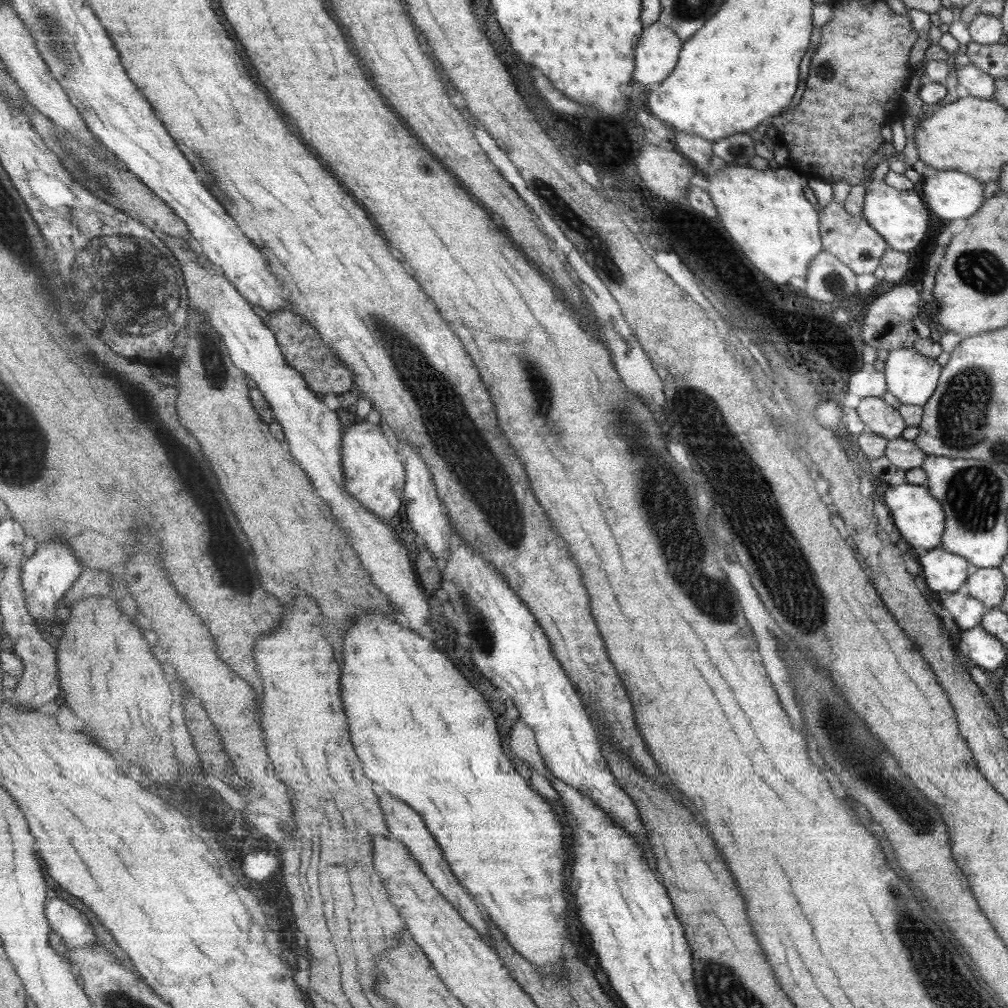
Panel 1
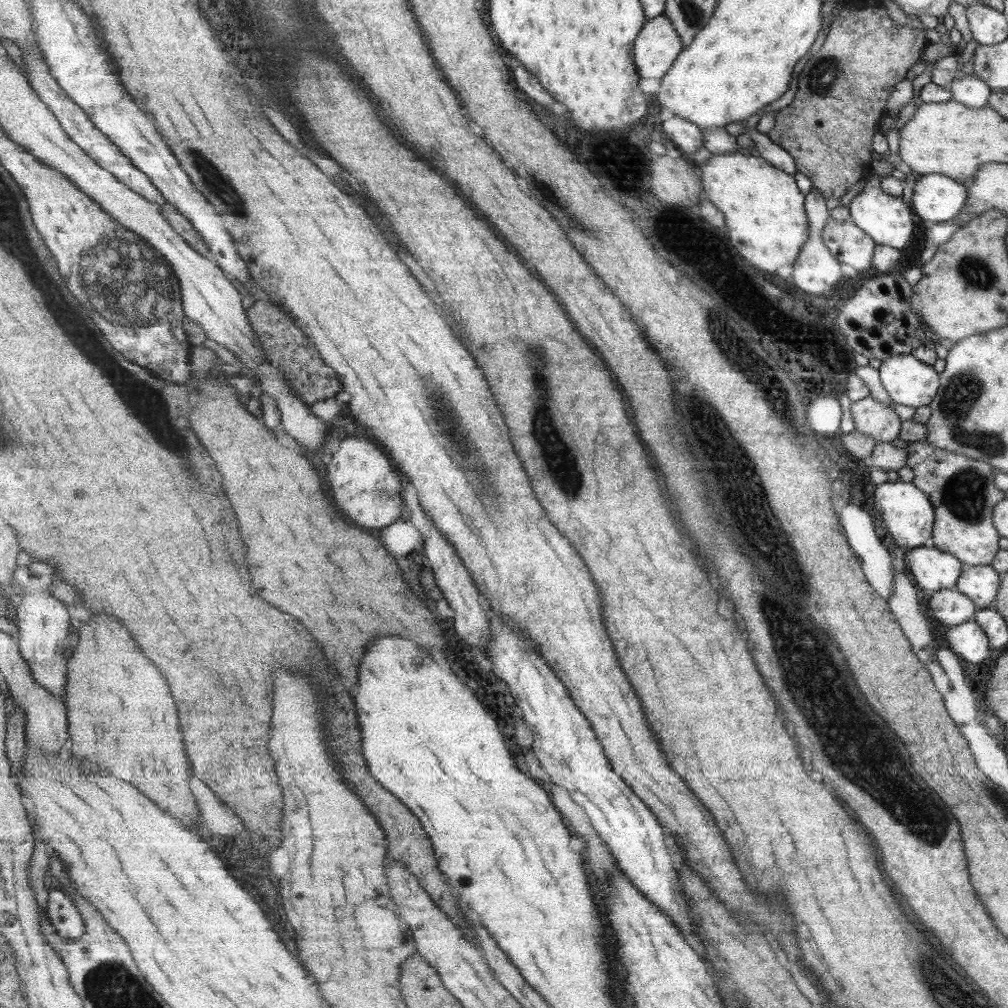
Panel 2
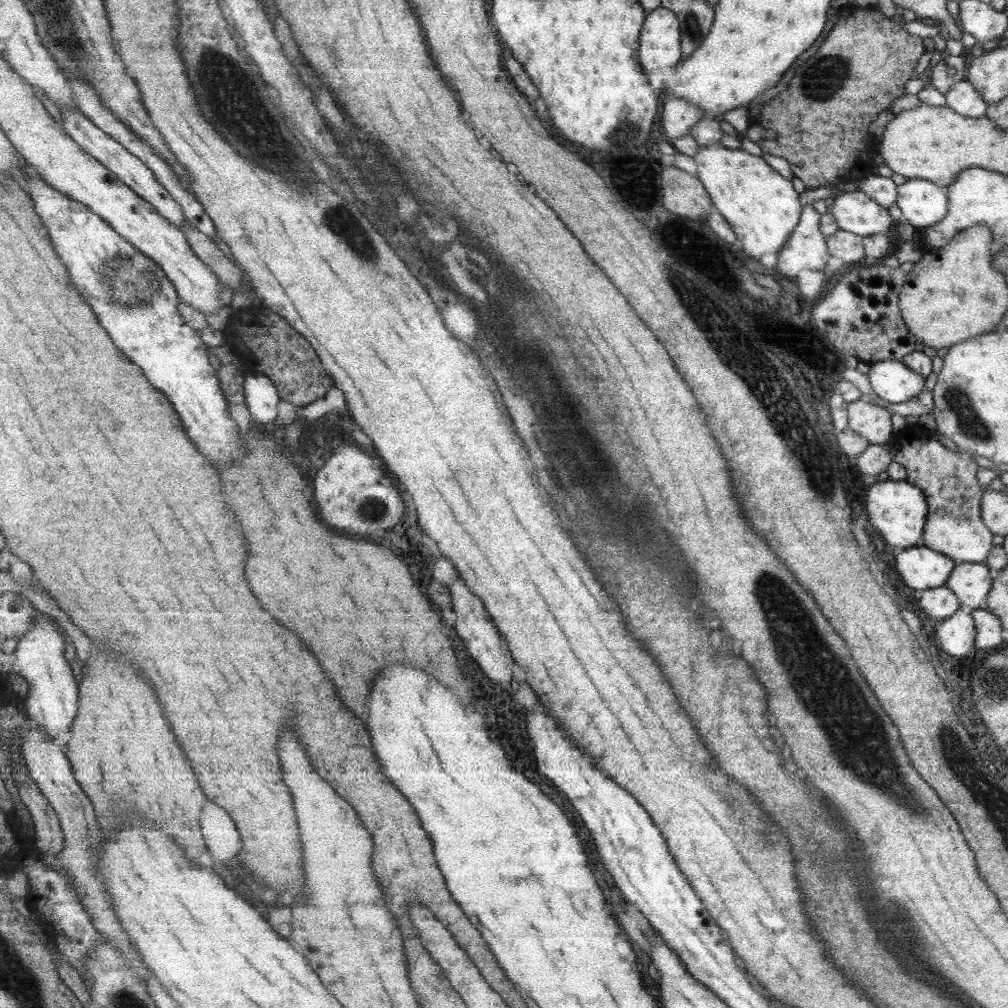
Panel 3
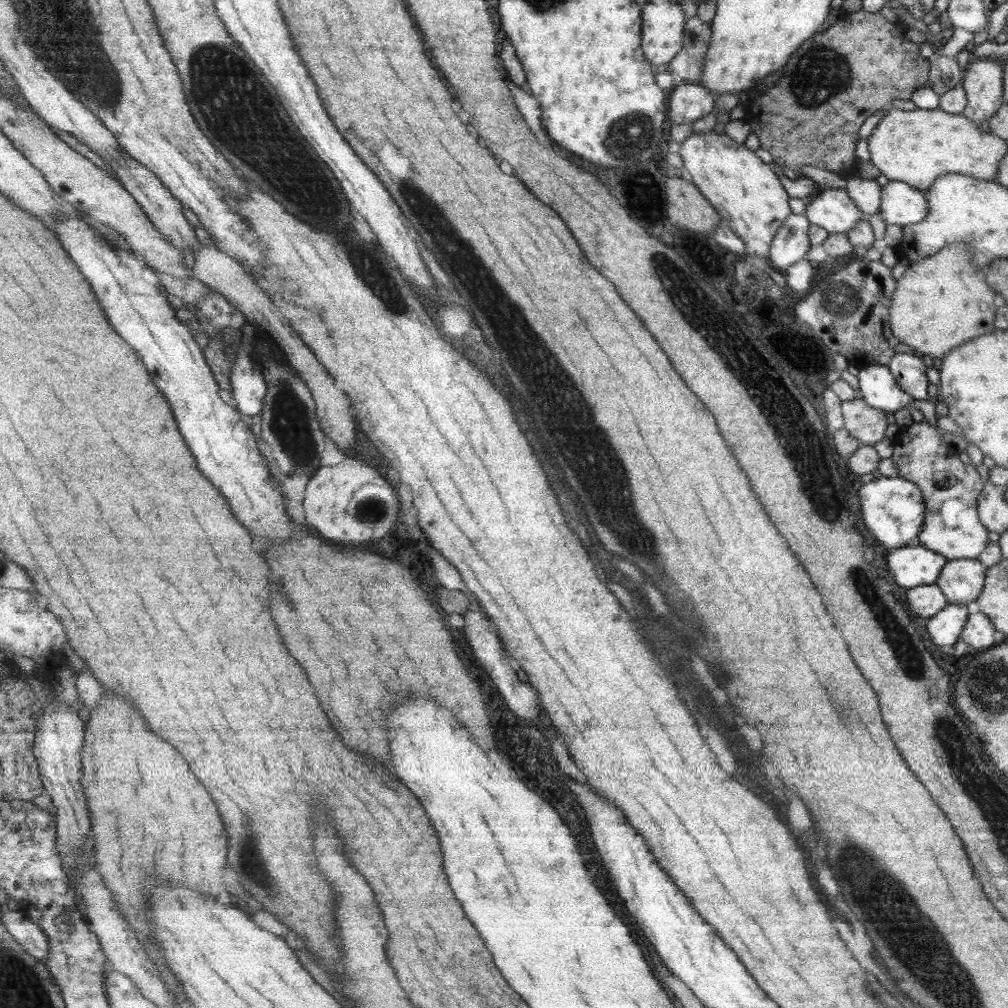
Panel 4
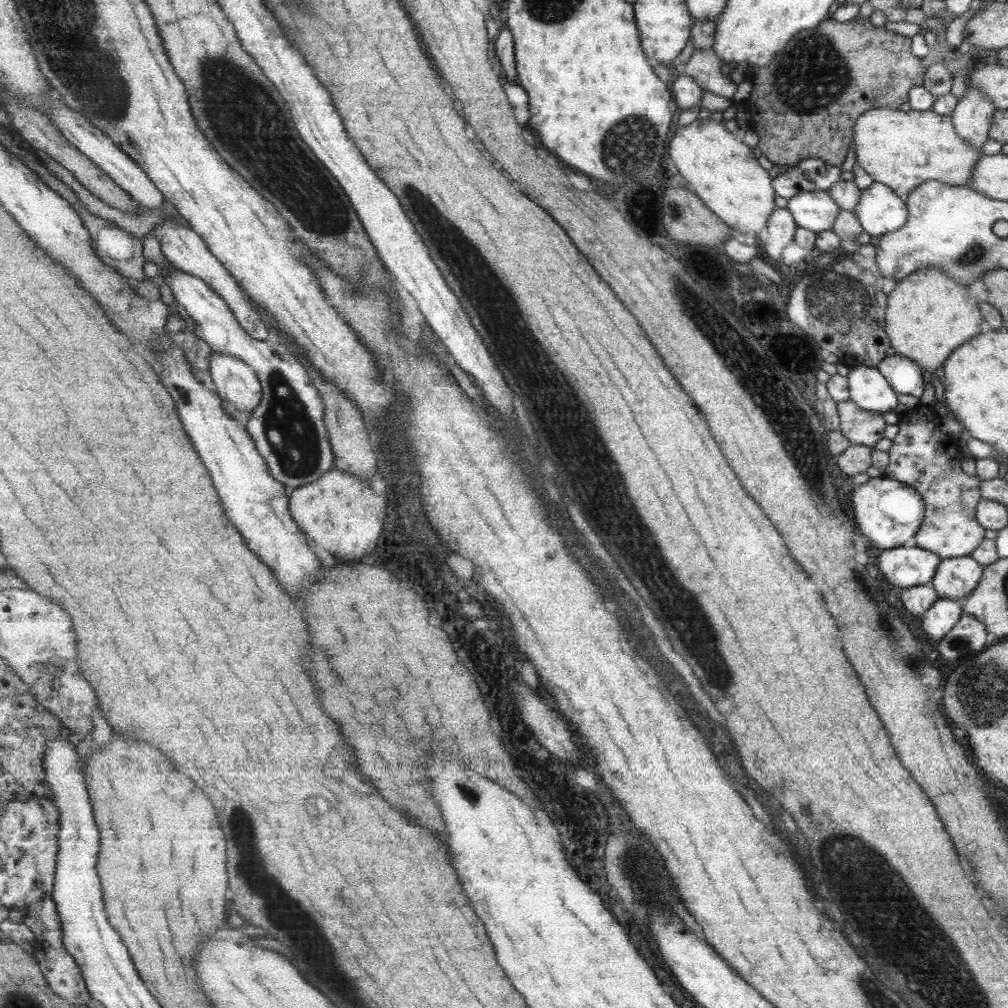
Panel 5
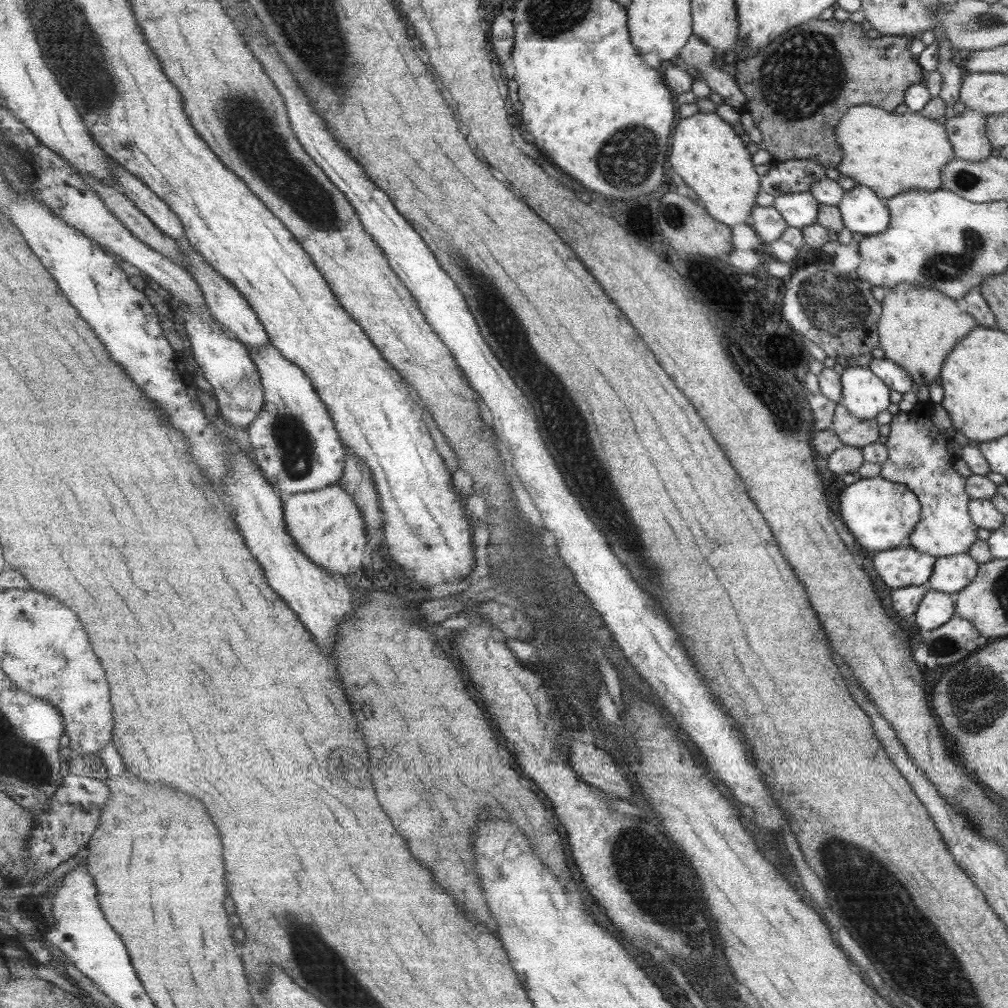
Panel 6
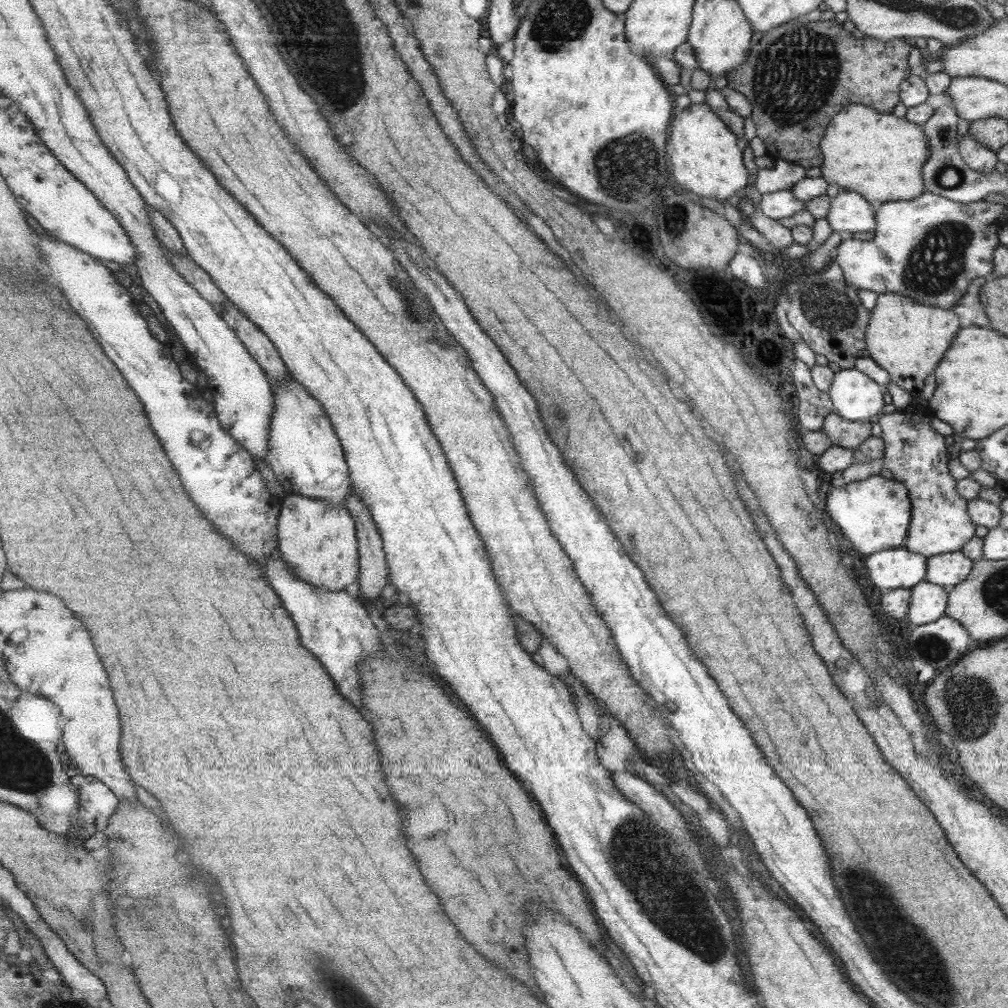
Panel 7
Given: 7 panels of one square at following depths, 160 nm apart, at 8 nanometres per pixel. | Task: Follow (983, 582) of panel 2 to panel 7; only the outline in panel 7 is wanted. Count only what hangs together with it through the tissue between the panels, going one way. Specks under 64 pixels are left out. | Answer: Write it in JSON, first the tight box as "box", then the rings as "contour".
{"box":[925,551,972,589],"contour":[[[951,551],[927,558],[925,582],[950,589],[967,578],[972,561],[959,551]]]}

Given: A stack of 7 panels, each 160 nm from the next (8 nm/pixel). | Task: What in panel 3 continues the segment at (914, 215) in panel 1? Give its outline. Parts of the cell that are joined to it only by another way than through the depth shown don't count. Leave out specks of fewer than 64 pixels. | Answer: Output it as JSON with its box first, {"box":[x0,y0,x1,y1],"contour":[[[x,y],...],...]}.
{"box":[826,190,896,238],"contour":[[[857,190],[837,195],[826,212],[833,217],[838,230],[861,238],[875,235],[889,237],[896,224],[890,221],[887,208],[881,208]]]}

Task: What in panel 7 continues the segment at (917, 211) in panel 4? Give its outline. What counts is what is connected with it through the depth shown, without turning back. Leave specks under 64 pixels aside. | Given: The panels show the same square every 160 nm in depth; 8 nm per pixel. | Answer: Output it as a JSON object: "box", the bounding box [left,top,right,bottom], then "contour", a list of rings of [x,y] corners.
{"box":[824,190,876,237],"contour":[[[839,190],[834,198],[830,198],[824,219],[832,231],[839,231],[844,237],[876,230],[874,212],[869,209],[868,201],[857,192]]]}

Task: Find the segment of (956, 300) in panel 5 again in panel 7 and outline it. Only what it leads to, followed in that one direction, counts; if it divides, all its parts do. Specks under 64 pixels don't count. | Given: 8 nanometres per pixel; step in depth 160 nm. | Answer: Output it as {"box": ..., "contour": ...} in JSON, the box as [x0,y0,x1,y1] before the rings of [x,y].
{"box":[864,293,959,397],"contour":[[[897,293],[877,295],[870,313],[871,319],[864,332],[869,357],[888,374],[891,383],[911,397],[919,396],[923,378],[935,370],[943,352],[949,348],[951,338],[959,330],[959,317],[949,309],[933,308]]]}

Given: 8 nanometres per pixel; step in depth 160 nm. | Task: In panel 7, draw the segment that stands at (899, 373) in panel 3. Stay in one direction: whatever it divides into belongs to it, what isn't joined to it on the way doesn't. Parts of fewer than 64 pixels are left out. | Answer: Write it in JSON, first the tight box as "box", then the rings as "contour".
{"box":[829,367,883,422],"contour":[[[855,367],[834,372],[829,390],[832,412],[849,422],[867,421],[883,406],[881,386]]]}

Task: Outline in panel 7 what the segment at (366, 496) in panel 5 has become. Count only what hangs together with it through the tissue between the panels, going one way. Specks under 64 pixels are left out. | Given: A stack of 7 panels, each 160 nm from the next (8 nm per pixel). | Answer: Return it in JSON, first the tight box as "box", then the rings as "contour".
{"box":[278,495,360,591],"contour":[[[284,495],[282,497],[282,511],[278,524],[278,550],[288,561],[292,572],[309,582],[309,585],[325,591],[345,591],[349,584],[355,584],[360,579],[360,543],[356,529],[356,521],[346,507],[325,504],[322,500],[303,495]]]}

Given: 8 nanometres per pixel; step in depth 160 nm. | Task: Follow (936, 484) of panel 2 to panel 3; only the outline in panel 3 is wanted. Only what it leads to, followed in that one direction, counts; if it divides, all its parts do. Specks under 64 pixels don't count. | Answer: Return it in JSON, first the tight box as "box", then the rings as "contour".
{"box":[891,432,993,563],"contour":[[[921,432],[915,438],[907,438],[907,442],[899,448],[893,448],[891,455],[892,460],[905,469],[905,481],[922,489],[927,497],[927,522],[921,544],[944,553],[956,563],[983,563],[992,548],[993,533],[979,518],[981,488],[975,480],[977,466],[971,462],[969,453],[951,452]]]}

